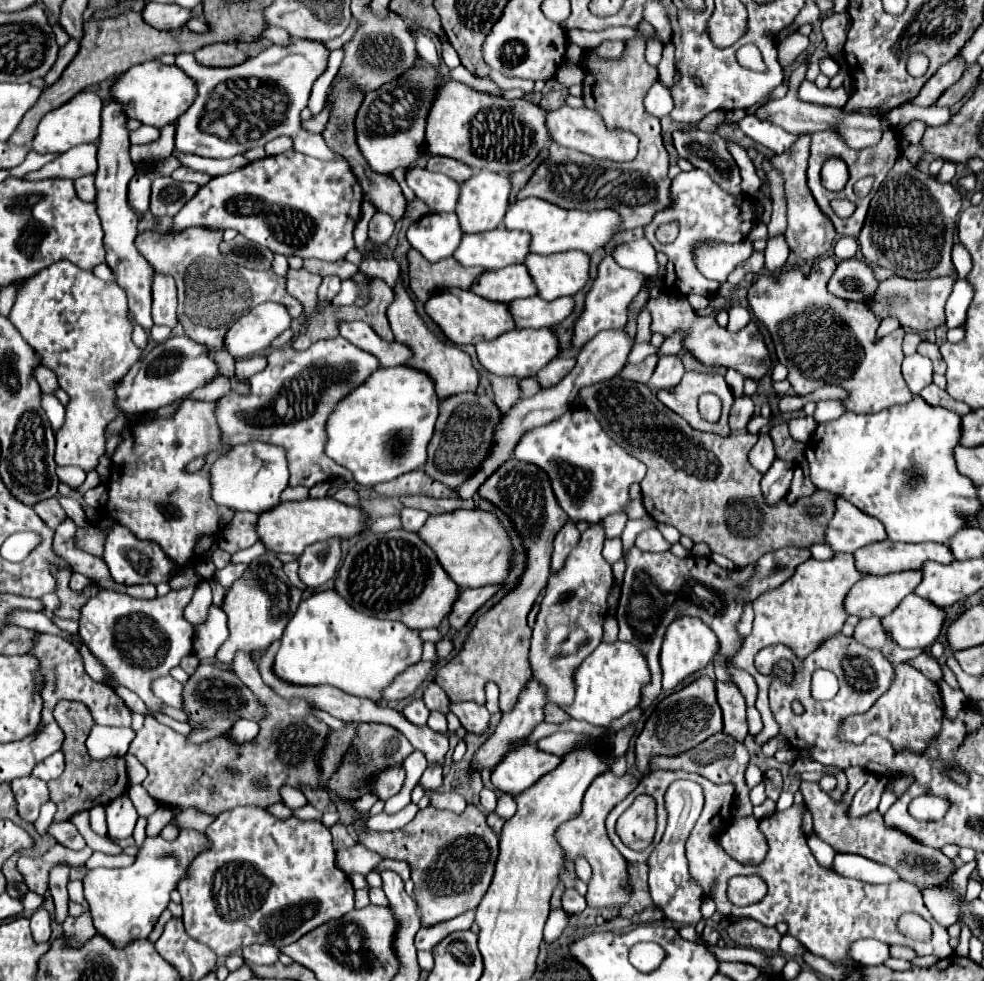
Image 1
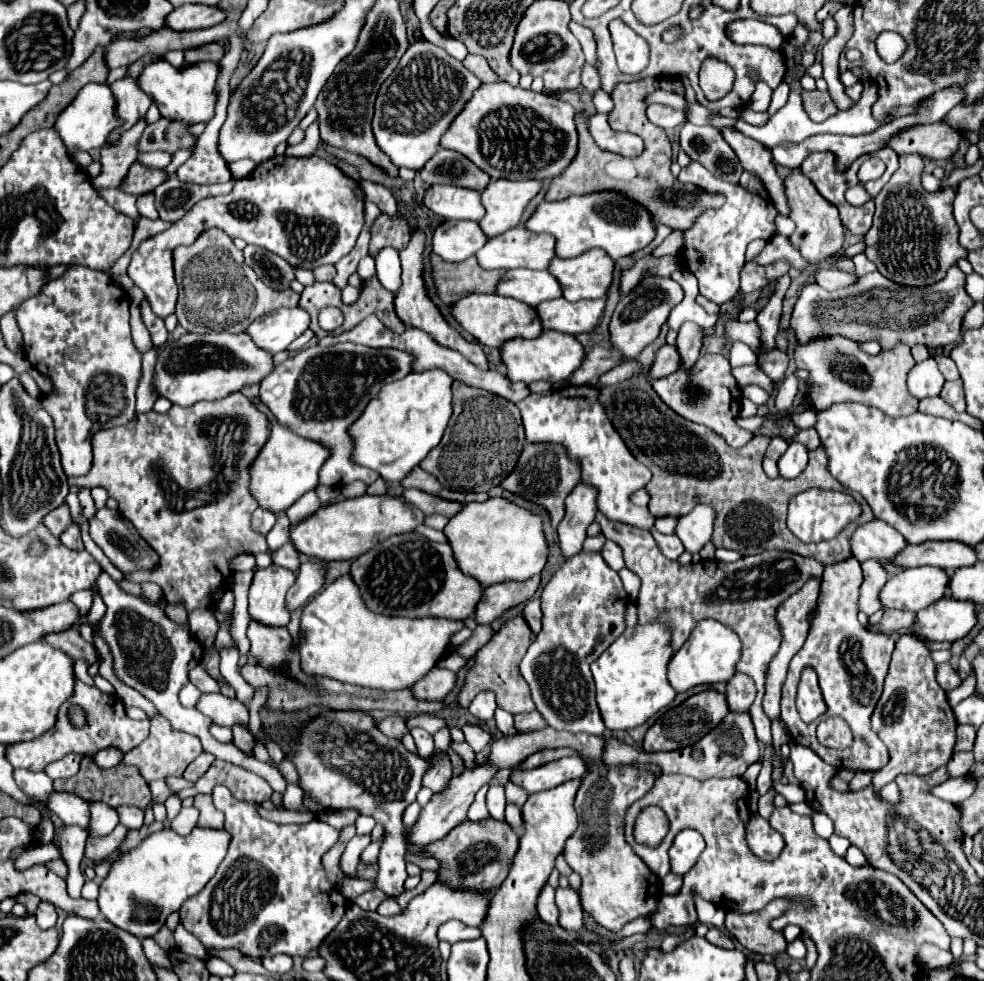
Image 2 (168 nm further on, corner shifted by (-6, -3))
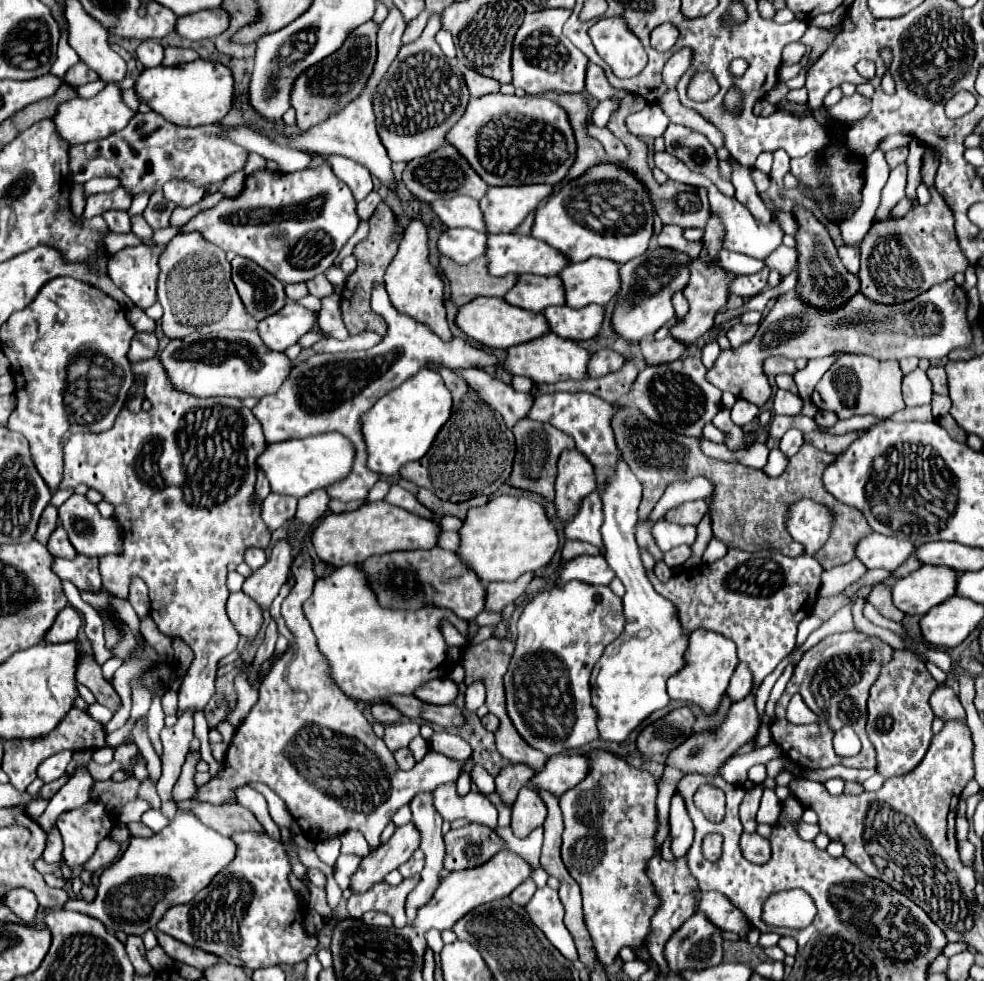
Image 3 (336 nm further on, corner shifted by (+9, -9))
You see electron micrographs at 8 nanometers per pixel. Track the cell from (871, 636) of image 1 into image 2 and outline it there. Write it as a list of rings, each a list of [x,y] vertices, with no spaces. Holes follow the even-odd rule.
[[[888,609],[888,611],[884,611],[884,617],[882,617],[882,621],[876,627],[886,637],[898,637],[898,631],[900,629],[908,629],[912,625],[912,621],[914,621],[914,613]]]

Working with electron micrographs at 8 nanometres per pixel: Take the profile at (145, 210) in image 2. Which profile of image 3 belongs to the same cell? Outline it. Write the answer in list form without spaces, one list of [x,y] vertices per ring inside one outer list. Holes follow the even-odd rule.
[[[131,217],[131,223],[133,223],[133,233],[141,239],[141,243],[145,243],[145,245],[155,245],[153,243],[153,229],[145,223],[145,219],[143,217]]]

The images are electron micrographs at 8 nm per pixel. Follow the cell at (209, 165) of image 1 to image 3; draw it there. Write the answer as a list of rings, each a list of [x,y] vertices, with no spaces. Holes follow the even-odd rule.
[[[99,177],[99,179],[91,179],[91,181],[83,183],[85,197],[95,195],[95,193],[107,193],[117,187],[119,187],[119,179],[115,179],[115,177]]]

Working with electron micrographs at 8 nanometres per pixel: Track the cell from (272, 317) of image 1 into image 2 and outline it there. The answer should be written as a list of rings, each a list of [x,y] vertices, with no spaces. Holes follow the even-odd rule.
[[[280,307],[250,323],[246,333],[260,349],[278,353],[284,351],[294,339],[298,339],[308,329],[308,325],[310,325],[310,315],[304,309]]]

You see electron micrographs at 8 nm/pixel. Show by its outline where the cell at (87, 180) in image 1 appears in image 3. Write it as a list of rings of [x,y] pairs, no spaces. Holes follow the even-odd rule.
[[[107,211],[103,215],[103,219],[105,219],[109,231],[113,231],[113,233],[129,233],[131,231],[131,219],[125,211],[123,213],[121,211]]]

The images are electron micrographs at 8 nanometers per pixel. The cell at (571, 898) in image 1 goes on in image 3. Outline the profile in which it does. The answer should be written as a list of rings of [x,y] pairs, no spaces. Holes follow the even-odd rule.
[[[551,887],[537,889],[535,895],[531,897],[531,901],[525,905],[525,909],[529,911],[529,917],[533,919],[533,923],[551,941],[551,945],[555,949],[559,949],[561,955],[567,957],[569,961],[577,961],[575,943],[563,923],[565,911],[563,911],[563,903],[561,903],[557,891]]]

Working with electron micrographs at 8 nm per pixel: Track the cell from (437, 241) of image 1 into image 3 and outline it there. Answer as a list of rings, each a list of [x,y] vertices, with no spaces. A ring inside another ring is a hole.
[[[447,229],[439,237],[439,251],[455,259],[457,263],[471,263],[473,259],[485,255],[487,235],[475,229]]]

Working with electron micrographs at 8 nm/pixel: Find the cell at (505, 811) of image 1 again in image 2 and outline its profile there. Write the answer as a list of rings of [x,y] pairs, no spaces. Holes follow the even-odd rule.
[[[506,783],[504,789],[506,789],[506,801],[508,801],[508,803],[514,803],[514,805],[518,805],[518,807],[524,805],[524,801],[526,801],[526,797],[528,797],[528,793],[526,793],[524,789],[520,789],[520,787],[512,785],[512,783]]]

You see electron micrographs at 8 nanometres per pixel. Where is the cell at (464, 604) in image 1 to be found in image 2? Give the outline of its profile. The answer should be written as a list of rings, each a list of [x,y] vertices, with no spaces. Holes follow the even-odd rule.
[[[540,575],[528,579],[528,581],[508,581],[508,583],[498,583],[498,585],[490,585],[484,589],[476,611],[474,611],[474,619],[478,625],[490,625],[496,617],[500,617],[506,609],[518,605],[518,603],[526,603],[534,591],[540,585]]]

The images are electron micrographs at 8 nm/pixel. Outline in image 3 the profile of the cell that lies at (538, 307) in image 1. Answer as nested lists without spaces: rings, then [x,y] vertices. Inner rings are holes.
[[[589,305],[583,309],[573,309],[573,307],[547,307],[545,317],[549,321],[549,327],[553,333],[559,337],[571,339],[571,341],[587,341],[597,337],[603,317],[605,317],[605,307],[601,305]]]

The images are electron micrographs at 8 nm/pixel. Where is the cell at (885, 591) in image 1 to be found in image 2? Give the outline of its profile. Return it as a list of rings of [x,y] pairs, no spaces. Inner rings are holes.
[[[916,567],[896,573],[880,591],[882,609],[920,611],[944,597],[948,575],[936,567]]]

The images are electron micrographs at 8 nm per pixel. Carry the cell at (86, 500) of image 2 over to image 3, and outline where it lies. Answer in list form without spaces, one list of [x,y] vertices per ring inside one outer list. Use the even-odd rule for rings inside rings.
[[[53,533],[47,543],[47,549],[51,555],[63,557],[63,559],[75,559],[75,555],[77,555],[75,547],[69,543],[67,533]]]

